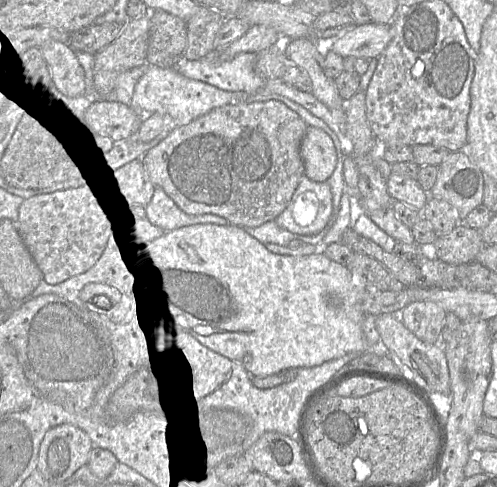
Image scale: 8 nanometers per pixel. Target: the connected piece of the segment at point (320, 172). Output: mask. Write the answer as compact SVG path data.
M309 126L300 145L300 154L308 179L325 182L336 169L337 152L331 138L320 128Z

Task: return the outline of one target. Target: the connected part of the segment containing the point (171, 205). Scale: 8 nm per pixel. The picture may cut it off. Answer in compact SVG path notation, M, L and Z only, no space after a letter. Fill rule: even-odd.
M154 184L151 196L146 203L146 217L159 225L164 231L193 224L230 224L215 214L190 215L182 211L164 189Z

